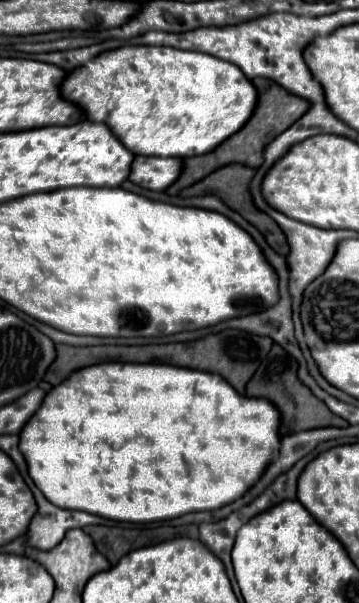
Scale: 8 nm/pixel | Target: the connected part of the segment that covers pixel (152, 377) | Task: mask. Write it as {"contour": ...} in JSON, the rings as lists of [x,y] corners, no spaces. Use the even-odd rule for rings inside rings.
{"contour":[[[97,363],[71,373],[69,379],[53,387],[35,415],[27,421],[27,425],[19,433],[19,451],[23,453],[29,469],[29,477],[33,483],[53,501],[53,505],[61,509],[79,509],[85,513],[93,513],[113,521],[127,521],[127,523],[151,523],[151,521],[165,521],[175,519],[185,513],[193,511],[213,511],[219,509],[245,493],[253,481],[257,481],[257,473],[265,469],[265,461],[273,457],[273,445],[277,445],[277,409],[269,405],[269,401],[253,401],[245,395],[239,395],[225,379],[213,373],[165,365],[165,363]]]}

